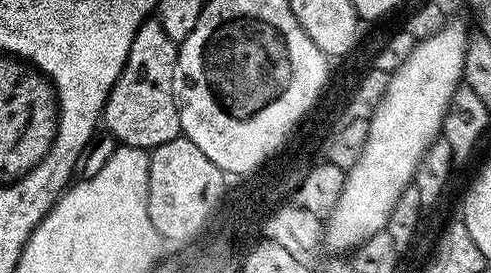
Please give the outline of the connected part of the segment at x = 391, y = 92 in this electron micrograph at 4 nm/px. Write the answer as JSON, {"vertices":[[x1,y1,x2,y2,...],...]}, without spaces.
{"vertices":[[448,23,424,40,417,40,413,52,401,66,391,72,389,85,372,112,364,149,352,169,347,170,344,190,332,216,326,221,326,241,336,249,348,249,387,226,395,205,413,184,414,178,433,145,441,136,445,117,452,108,452,98,462,85,464,51,470,40,460,25]]}

